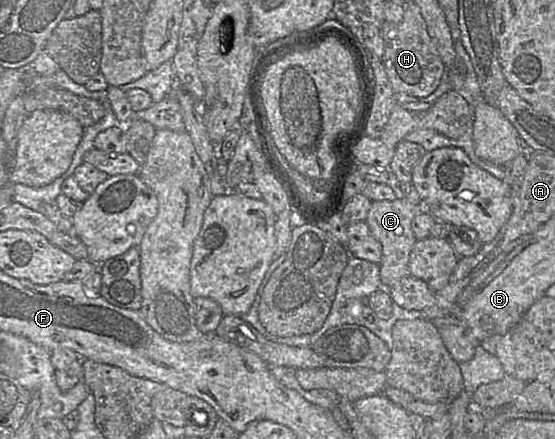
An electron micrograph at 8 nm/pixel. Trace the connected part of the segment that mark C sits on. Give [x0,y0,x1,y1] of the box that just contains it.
[366,198,424,287]

